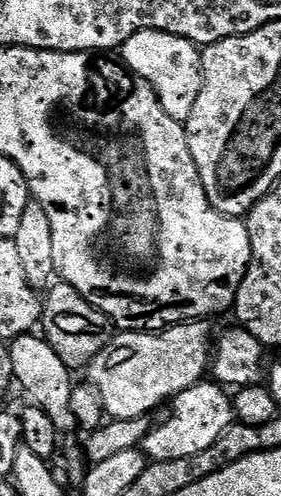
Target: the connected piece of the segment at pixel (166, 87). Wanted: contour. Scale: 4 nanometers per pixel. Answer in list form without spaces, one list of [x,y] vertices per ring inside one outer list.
[[[138,31],[123,43],[121,59],[134,75],[149,81],[161,101],[161,109],[165,109],[173,121],[186,124],[187,118],[193,113],[193,105],[197,105],[197,93],[201,93],[203,84],[200,48],[187,39],[164,31]]]

